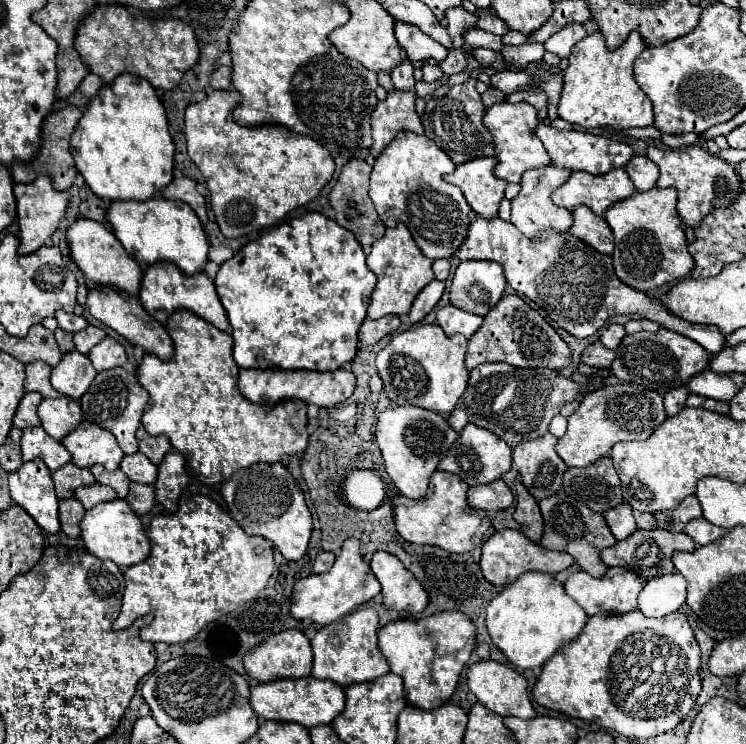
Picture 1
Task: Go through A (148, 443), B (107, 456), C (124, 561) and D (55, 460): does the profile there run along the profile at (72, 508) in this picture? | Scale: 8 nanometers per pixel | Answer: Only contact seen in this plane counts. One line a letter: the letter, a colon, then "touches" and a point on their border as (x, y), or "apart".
A: apart
B: apart
C: touches (80, 523)
D: apart

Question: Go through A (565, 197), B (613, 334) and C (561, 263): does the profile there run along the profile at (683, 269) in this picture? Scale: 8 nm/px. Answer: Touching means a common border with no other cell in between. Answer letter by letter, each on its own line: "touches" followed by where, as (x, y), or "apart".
A: touches (619, 200)
B: apart
C: touches (622, 280)

